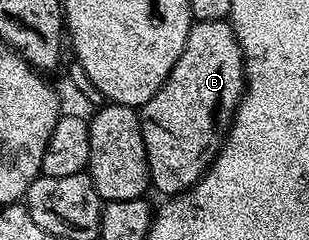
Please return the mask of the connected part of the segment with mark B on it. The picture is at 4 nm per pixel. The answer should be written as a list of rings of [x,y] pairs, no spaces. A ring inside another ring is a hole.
[[[211,16],[207,22],[195,21],[184,41],[183,51],[168,72],[161,88],[140,107],[139,122],[144,136],[145,156],[149,164],[150,185],[162,196],[182,194],[205,176],[206,170],[220,152],[222,141],[230,130],[242,91],[246,89],[246,61],[229,21]]]

